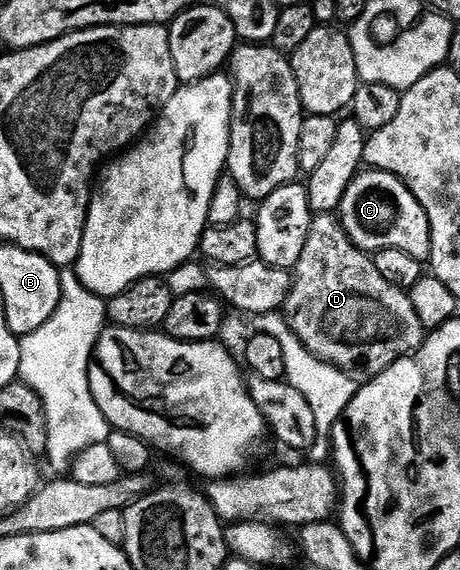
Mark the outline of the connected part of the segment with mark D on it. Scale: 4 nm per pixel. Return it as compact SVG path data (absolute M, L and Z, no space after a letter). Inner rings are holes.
M314 215L311 230L307 234L307 246L303 246L303 254L299 254L299 262L291 275L293 285L289 297L285 299L283 315L299 342L303 342L311 354L337 368L358 368L366 372L366 377L372 378L387 370L387 366L417 351L425 340L427 330L423 322L419 322L415 306L411 306L408 291L391 286L391 282L387 282L387 278L375 270L372 255L362 248L356 248L336 215Z

